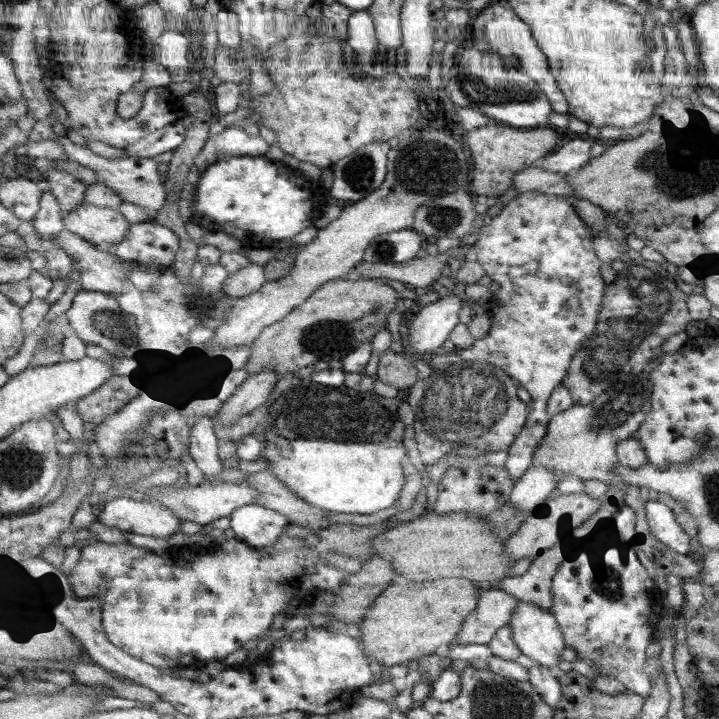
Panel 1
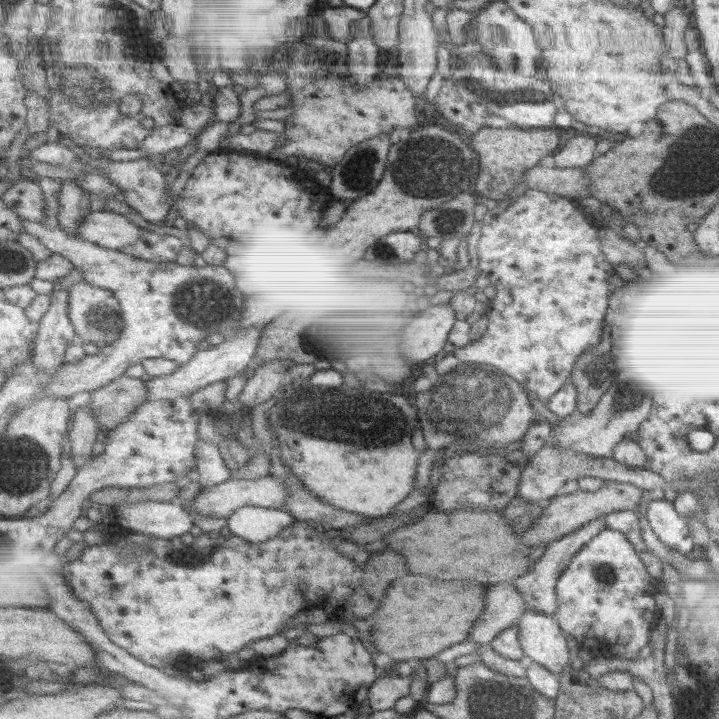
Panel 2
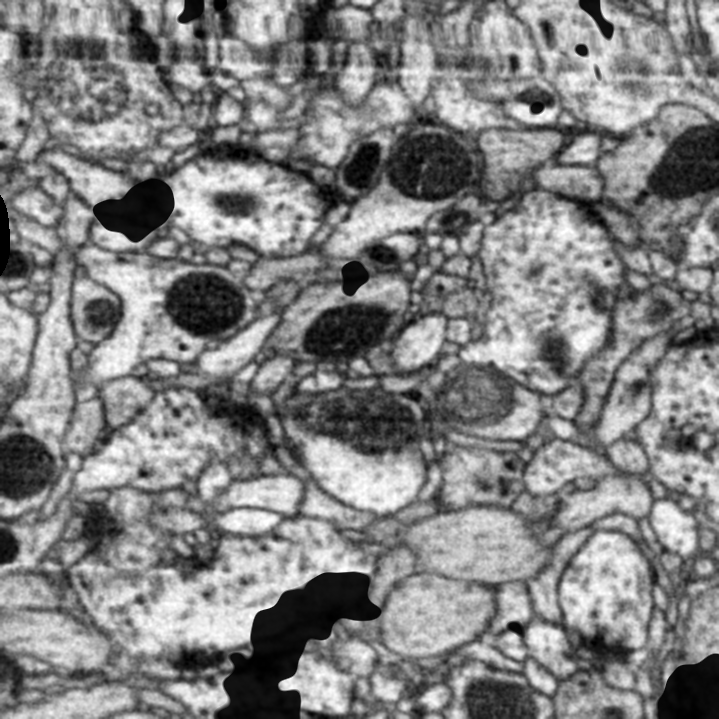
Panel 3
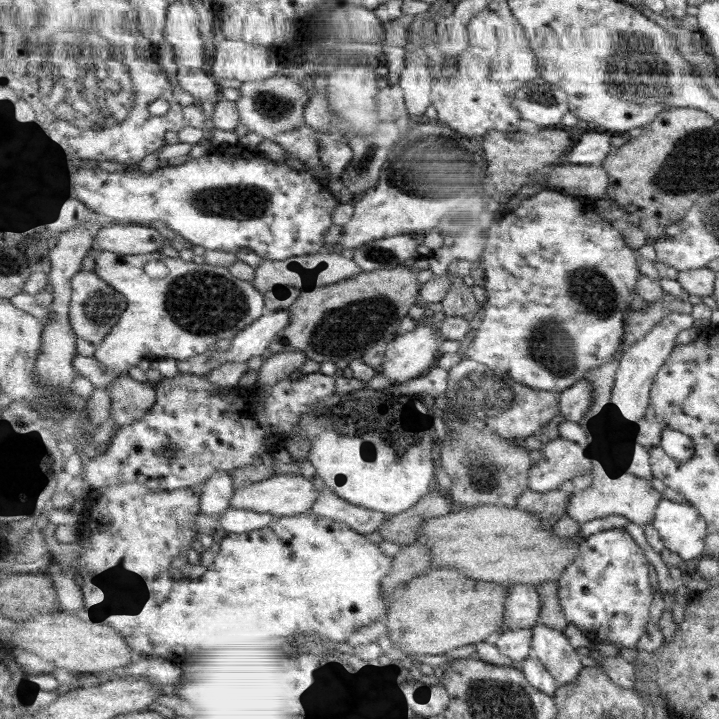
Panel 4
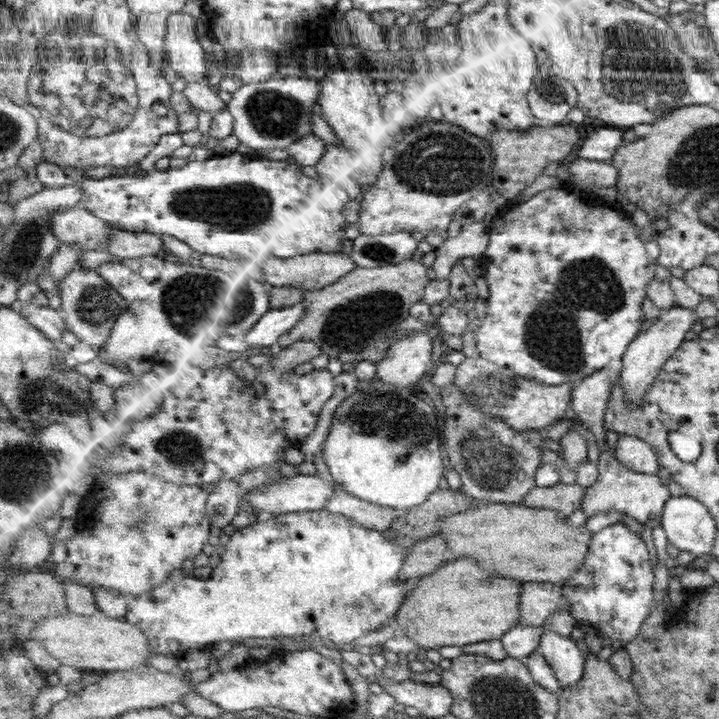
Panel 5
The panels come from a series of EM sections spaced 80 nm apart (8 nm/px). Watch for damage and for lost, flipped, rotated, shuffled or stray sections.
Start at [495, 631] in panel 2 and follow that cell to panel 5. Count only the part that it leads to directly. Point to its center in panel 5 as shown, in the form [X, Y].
[540, 601]

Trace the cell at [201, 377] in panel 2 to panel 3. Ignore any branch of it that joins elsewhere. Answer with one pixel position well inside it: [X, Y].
[233, 355]

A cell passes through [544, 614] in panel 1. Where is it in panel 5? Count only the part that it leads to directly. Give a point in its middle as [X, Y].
[568, 661]

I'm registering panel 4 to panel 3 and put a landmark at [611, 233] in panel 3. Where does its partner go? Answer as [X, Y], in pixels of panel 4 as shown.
[611, 233]

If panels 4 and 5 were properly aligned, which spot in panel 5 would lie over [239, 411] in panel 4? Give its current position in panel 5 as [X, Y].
[243, 408]

